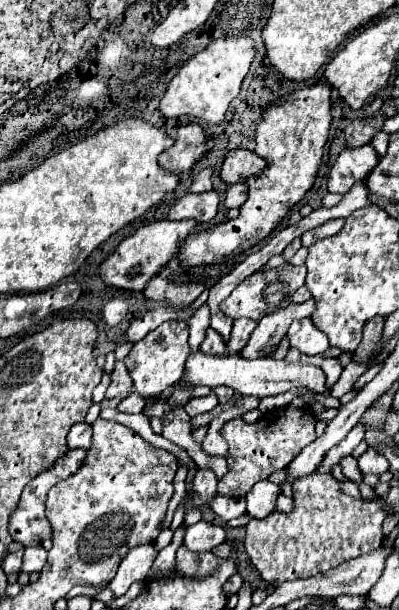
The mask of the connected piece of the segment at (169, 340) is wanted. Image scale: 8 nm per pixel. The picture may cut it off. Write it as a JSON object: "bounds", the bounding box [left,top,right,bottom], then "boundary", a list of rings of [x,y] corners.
{"bounds":[124,322,190,396],"boundary":[[[164,322],[156,330],[148,332],[146,338],[134,342],[130,354],[124,358],[128,374],[134,382],[134,388],[140,396],[150,396],[164,392],[170,384],[176,384],[184,372],[184,362],[190,356],[188,346],[188,322]]]}

